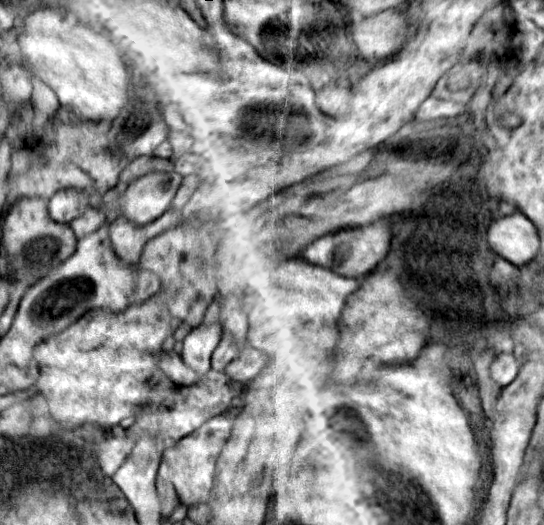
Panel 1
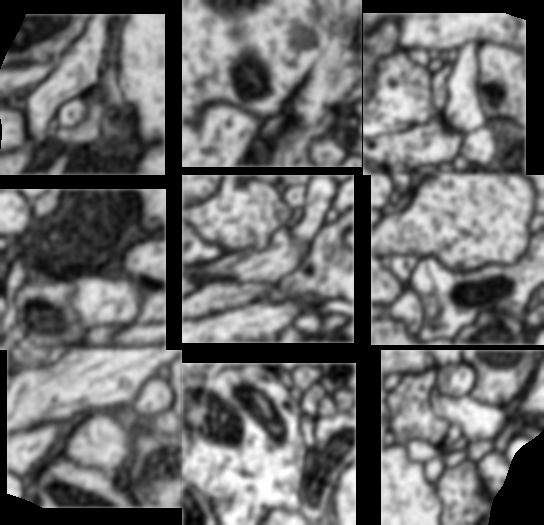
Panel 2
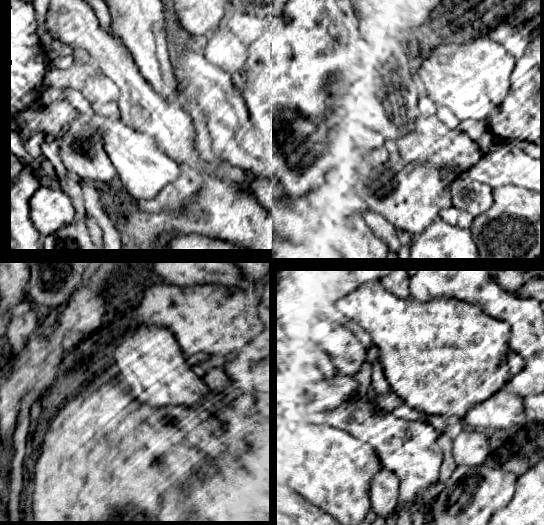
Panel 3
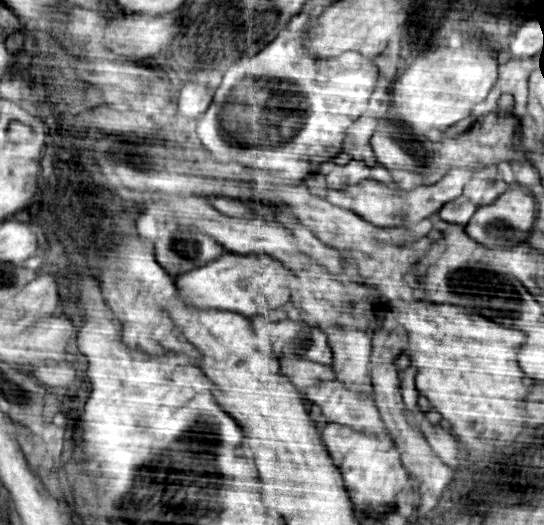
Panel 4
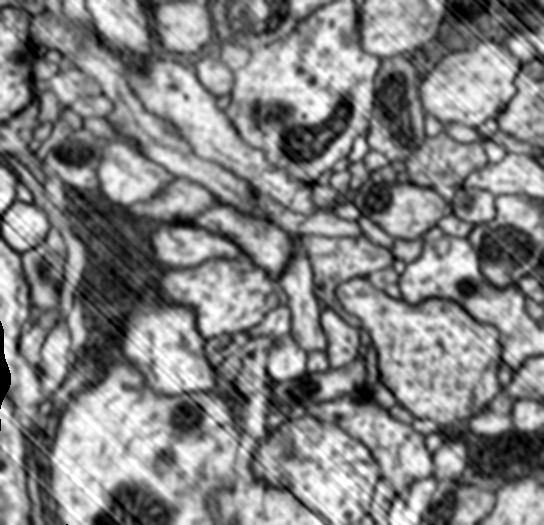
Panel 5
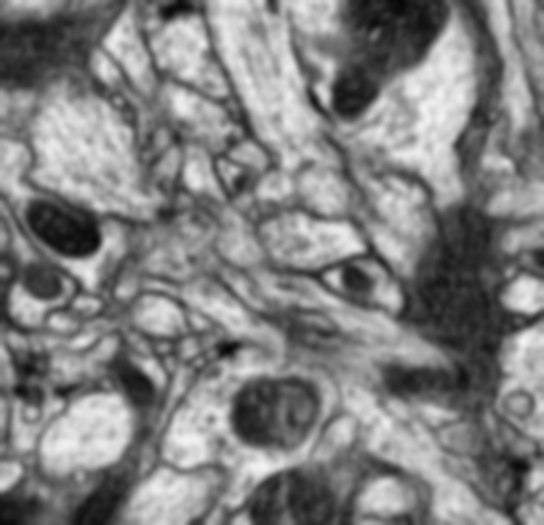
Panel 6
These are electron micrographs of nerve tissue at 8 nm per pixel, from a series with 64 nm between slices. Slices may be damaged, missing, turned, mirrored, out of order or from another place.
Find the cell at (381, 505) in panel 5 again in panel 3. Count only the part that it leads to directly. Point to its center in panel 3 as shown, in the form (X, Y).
(384, 485)

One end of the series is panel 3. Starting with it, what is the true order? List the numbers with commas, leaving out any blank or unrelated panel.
3, 5, 2, 1, 6, 4

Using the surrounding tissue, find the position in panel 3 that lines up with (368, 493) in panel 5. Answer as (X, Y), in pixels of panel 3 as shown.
(373, 490)

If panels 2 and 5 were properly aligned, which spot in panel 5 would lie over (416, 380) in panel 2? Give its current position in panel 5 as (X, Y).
(435, 193)

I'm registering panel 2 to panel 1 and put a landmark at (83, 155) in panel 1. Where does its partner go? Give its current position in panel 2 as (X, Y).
(422, 416)

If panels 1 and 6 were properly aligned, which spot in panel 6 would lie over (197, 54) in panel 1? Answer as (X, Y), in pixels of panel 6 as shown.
(189, 493)

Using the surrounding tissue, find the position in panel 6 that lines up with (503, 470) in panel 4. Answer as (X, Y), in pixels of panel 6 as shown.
(51, 44)

